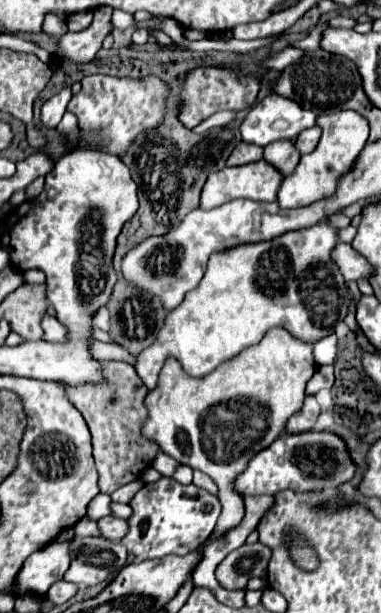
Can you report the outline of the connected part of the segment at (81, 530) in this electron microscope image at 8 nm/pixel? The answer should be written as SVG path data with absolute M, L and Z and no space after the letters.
M88 516L76 524L76 536L96 536L96 534L98 534L96 522L90 520Z

